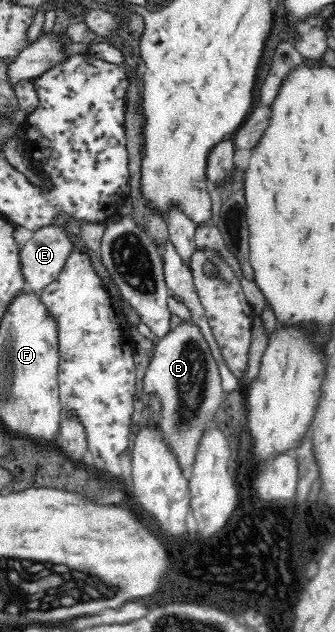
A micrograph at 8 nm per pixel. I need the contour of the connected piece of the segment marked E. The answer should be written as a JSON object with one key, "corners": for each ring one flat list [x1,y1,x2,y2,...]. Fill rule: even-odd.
{"corners":[[53,224,35,231,21,250,21,270,27,288,40,293,63,271,73,253,70,227]]}

